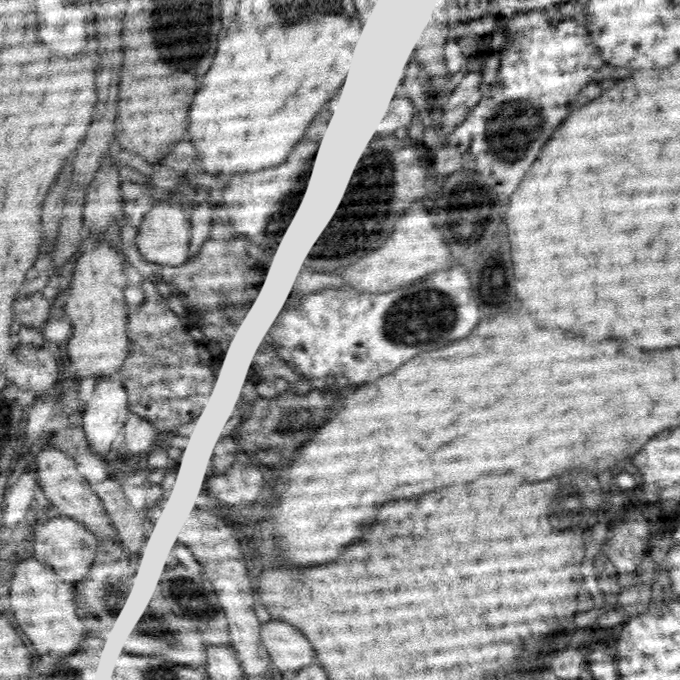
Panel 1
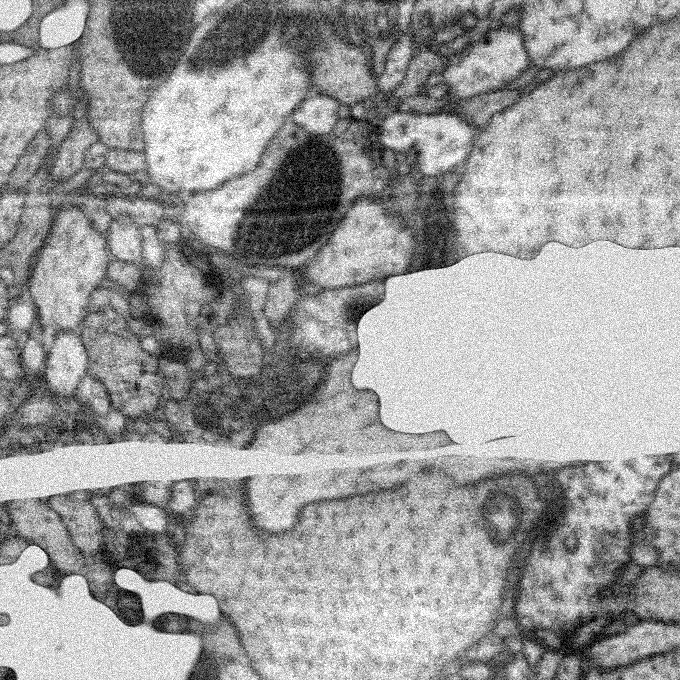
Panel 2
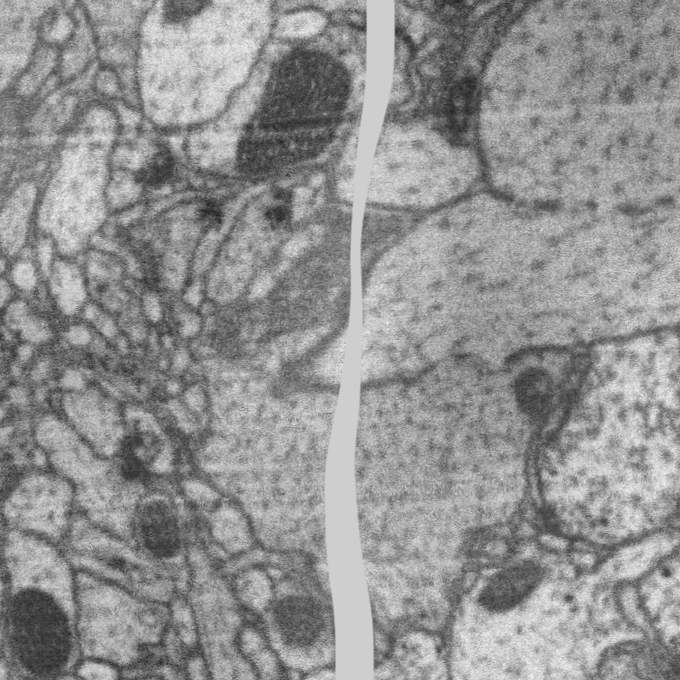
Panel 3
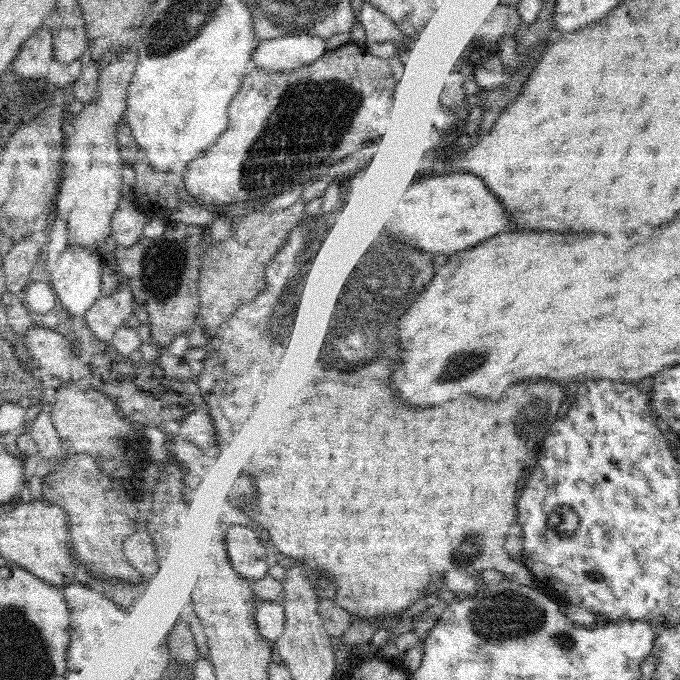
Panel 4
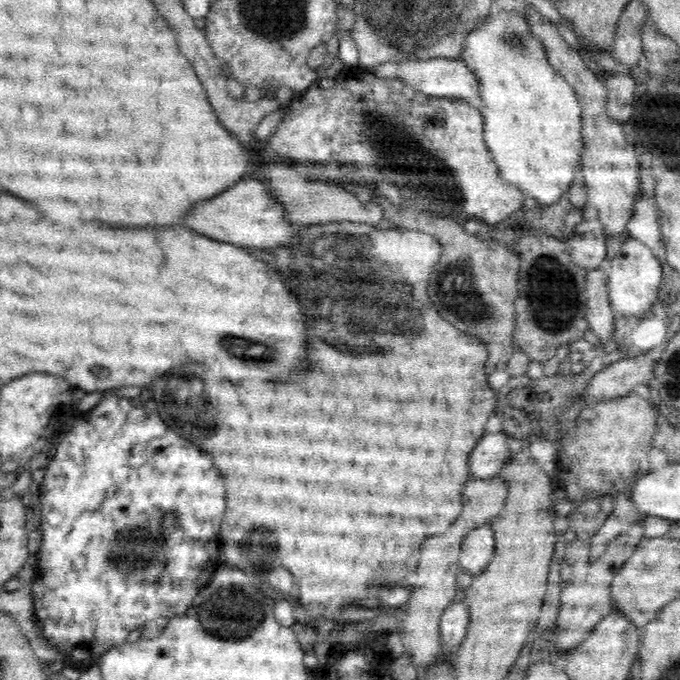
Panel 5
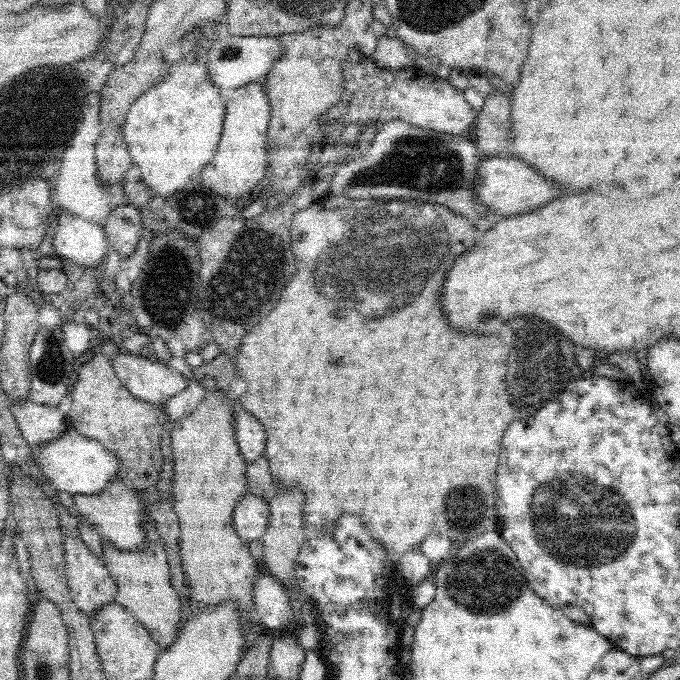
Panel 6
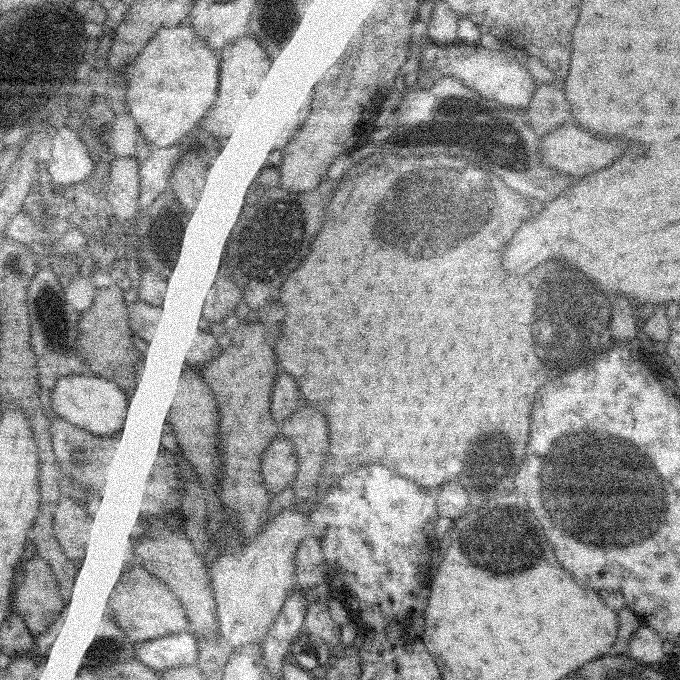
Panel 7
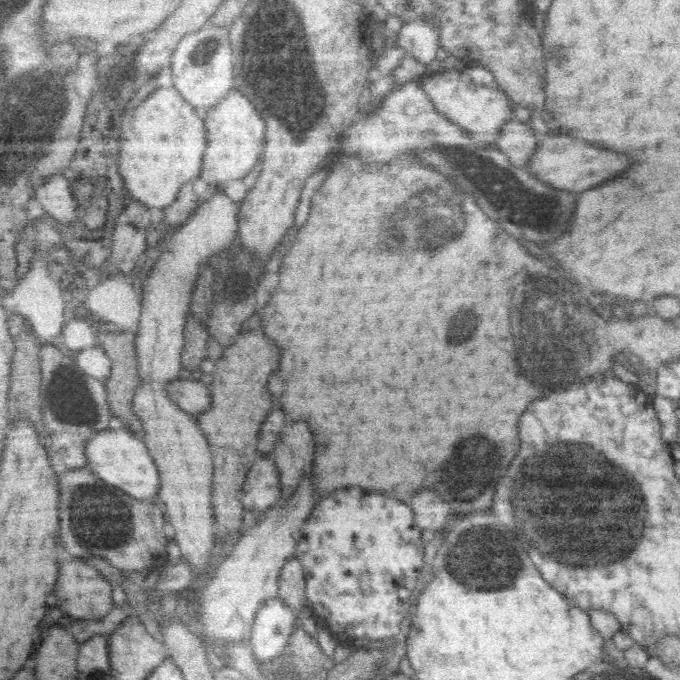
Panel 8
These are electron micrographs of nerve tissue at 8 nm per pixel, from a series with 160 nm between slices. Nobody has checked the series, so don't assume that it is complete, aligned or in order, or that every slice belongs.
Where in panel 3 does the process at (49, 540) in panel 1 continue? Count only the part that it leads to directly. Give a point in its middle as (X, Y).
(39, 501)

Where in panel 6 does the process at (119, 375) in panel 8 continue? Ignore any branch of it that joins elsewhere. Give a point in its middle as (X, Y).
(102, 409)

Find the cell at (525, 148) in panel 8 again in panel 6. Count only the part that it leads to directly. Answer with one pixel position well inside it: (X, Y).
(494, 129)

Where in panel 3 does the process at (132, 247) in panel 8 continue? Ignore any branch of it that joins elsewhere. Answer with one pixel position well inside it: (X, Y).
(125, 189)

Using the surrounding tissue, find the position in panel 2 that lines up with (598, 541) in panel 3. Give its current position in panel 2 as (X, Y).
(564, 652)

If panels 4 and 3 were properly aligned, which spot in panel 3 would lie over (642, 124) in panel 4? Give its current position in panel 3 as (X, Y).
(636, 65)

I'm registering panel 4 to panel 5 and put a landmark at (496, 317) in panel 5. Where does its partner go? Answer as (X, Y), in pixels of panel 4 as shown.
(218, 297)

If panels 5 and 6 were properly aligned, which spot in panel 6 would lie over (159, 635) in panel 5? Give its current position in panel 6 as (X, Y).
(560, 616)

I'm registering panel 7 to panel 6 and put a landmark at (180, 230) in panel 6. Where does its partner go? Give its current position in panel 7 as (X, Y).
(179, 174)

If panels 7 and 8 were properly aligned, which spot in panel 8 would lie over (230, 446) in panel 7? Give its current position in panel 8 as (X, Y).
(210, 487)

